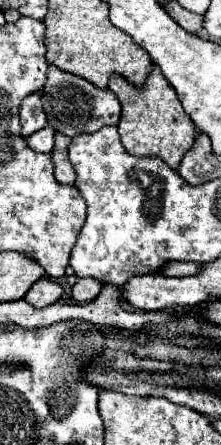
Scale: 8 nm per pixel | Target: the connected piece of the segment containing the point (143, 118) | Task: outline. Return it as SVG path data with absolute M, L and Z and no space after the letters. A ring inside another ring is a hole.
M153 64L145 80L145 86L135 86L127 78L113 74L113 78L109 80L109 88L117 94L123 106L119 136L125 150L131 152L133 156L159 156L165 164L169 164L171 168L177 168L183 154L193 146L197 130L193 120L185 116L185 110L181 108L177 92L173 92L173 86L165 80L161 70Z

